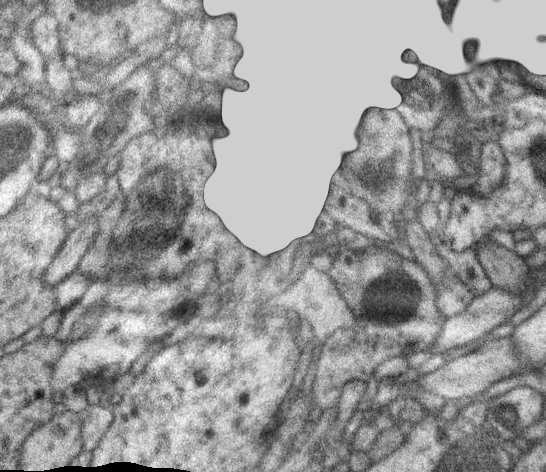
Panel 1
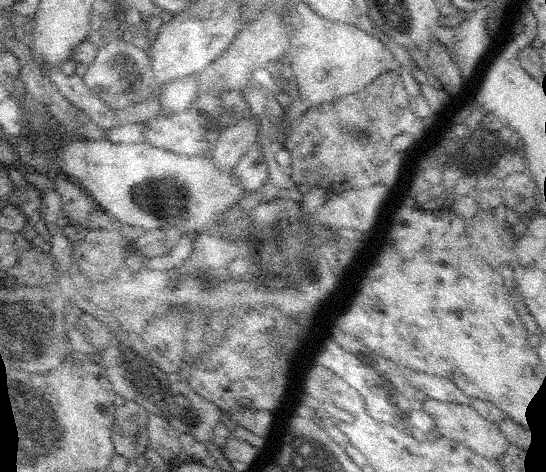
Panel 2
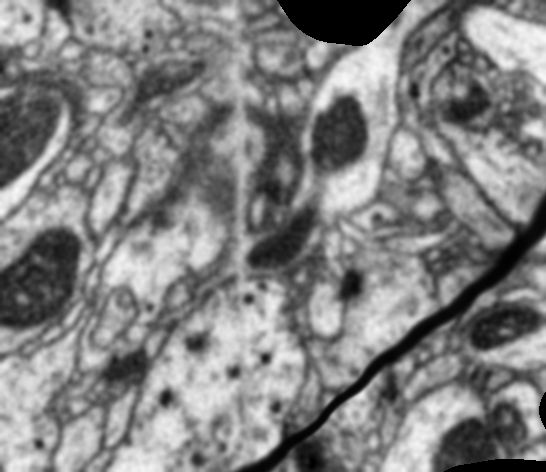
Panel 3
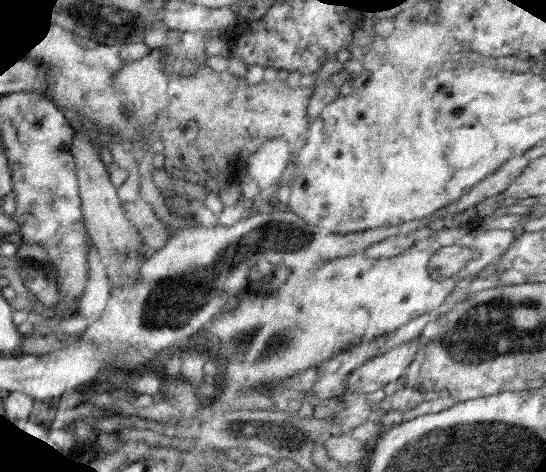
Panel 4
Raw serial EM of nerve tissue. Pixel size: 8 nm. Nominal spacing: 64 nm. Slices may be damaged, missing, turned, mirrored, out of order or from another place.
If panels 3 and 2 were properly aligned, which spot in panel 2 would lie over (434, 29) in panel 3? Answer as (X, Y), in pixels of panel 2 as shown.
(54, 100)

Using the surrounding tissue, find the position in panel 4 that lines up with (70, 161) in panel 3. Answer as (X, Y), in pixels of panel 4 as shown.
(411, 408)

